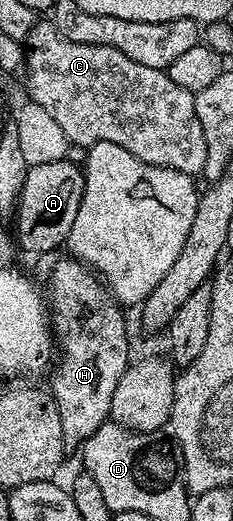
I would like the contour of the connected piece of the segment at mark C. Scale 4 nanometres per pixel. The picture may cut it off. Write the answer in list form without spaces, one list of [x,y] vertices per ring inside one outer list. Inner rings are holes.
[[[35,21],[24,43],[26,64],[26,90],[29,101],[40,104],[44,112],[52,115],[60,124],[64,136],[75,147],[88,148],[97,142],[120,144],[132,156],[153,166],[172,168],[191,176],[201,175],[204,168],[204,128],[194,118],[194,95],[188,93],[166,71],[147,68],[128,60],[124,52],[108,48],[104,44],[76,44],[76,40],[64,40],[56,32],[53,21]]]

